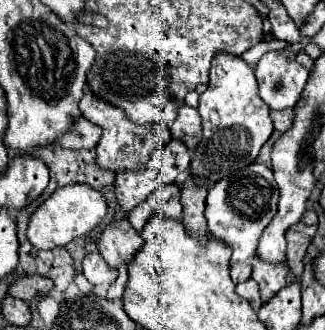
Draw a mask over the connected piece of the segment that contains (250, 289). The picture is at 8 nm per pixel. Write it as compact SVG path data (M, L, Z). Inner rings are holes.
M248 279L248 281L244 281L244 283L238 283L238 285L236 285L236 293L238 293L240 297L248 299L248 303L252 305L254 311L258 311L258 309L262 307L260 289L258 289L258 285L256 285L254 279Z

